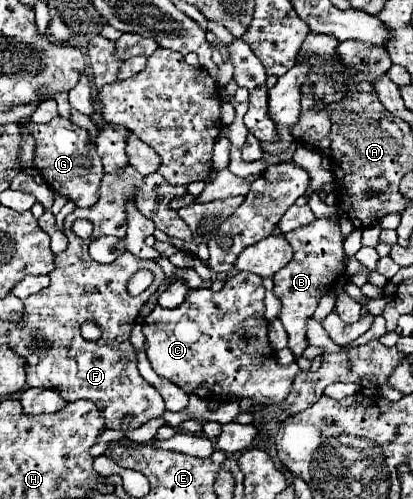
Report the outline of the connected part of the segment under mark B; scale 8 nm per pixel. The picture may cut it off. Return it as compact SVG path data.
M325 216L321 220L315 220L313 224L301 226L285 238L293 246L293 260L281 268L279 272L273 274L273 294L281 300L283 308L279 312L279 320L283 322L287 336L289 336L289 348L295 358L301 358L305 348L307 348L307 338L305 338L305 324L313 316L319 298L333 288L335 280L341 276L347 264L347 256L343 252L343 238L339 232L339 220L337 216Z

